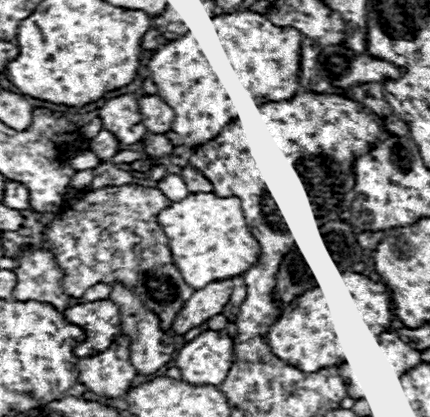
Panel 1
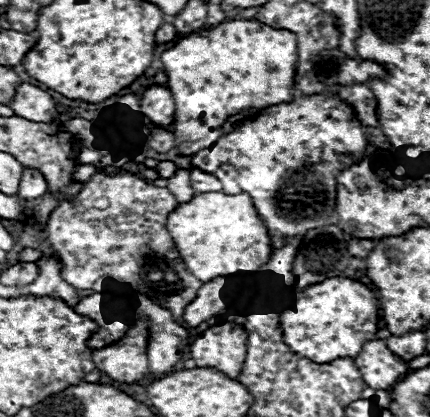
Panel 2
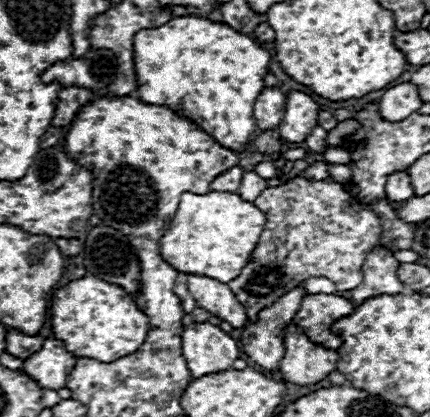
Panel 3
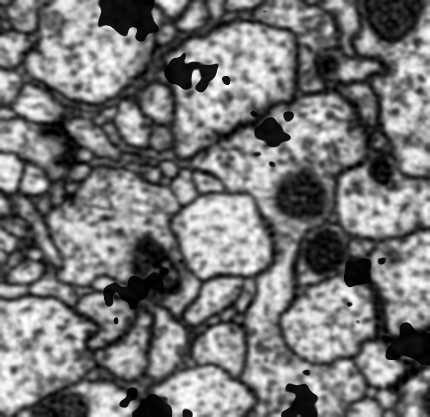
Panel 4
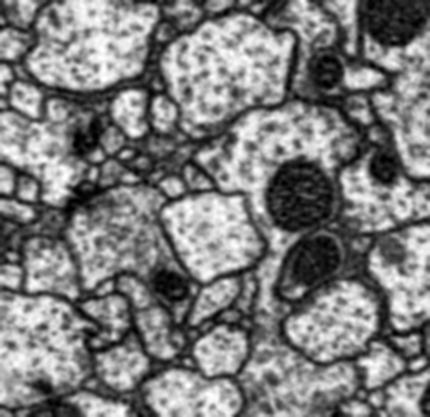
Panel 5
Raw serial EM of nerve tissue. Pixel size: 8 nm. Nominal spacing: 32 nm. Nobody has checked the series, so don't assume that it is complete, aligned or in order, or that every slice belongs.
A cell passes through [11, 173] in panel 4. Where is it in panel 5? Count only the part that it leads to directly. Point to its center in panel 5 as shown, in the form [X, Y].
[0, 181]

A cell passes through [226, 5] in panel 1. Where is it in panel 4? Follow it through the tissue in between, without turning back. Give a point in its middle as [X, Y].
[240, 1]

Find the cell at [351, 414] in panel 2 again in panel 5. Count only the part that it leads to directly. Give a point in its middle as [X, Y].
[353, 409]

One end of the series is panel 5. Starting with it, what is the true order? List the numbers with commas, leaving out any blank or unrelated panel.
5, 1, 3, 2, 4

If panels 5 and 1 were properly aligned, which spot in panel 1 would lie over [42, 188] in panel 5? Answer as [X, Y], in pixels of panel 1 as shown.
[29, 195]

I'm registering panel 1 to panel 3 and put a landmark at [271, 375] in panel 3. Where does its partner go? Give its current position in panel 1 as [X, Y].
[142, 384]

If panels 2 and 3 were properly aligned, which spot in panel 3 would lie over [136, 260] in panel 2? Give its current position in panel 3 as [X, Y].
[293, 260]

